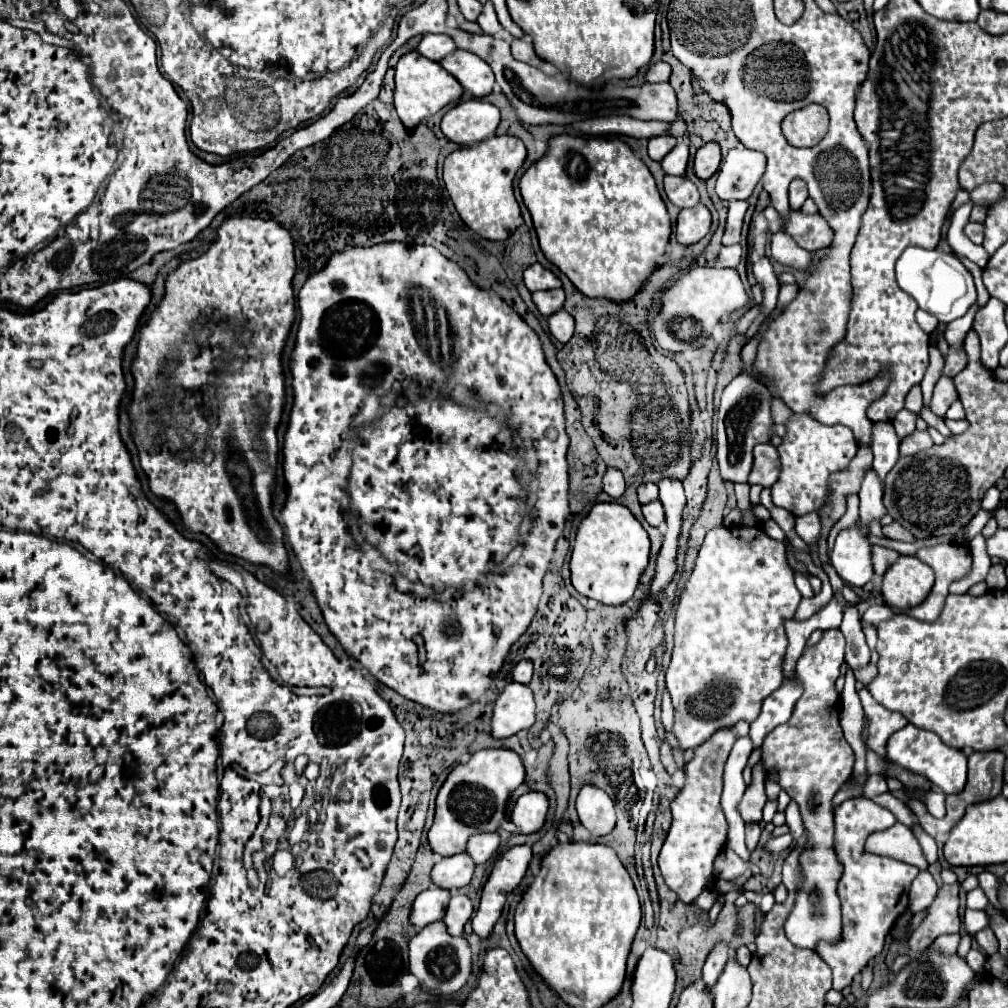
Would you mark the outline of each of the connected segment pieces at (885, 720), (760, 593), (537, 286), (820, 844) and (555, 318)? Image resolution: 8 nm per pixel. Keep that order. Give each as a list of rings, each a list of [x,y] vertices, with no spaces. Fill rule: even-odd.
[[[863,688],[859,692],[859,698],[861,698],[863,710],[865,710],[867,718],[869,718],[869,738],[867,738],[867,744],[879,756],[885,756],[885,742],[887,742],[889,734],[893,734],[899,728],[903,728],[907,724],[907,720],[899,712],[885,710],[881,704],[877,704],[867,688]]]
[[[715,526],[715,530],[709,530],[705,536],[705,542],[699,550],[697,562],[695,562],[695,570],[691,572],[685,590],[679,596],[679,604],[677,604],[677,618],[675,618],[675,648],[673,648],[673,656],[671,656],[671,664],[667,668],[667,690],[671,694],[673,706],[675,706],[675,726],[673,732],[681,744],[683,750],[687,748],[695,748],[699,744],[703,744],[703,740],[711,738],[711,734],[715,734],[715,730],[723,730],[723,728],[735,728],[735,724],[739,720],[747,720],[753,722],[759,716],[761,704],[763,700],[781,686],[783,682],[783,658],[785,658],[785,650],[787,650],[787,636],[785,636],[785,620],[791,620],[797,606],[801,602],[801,594],[795,586],[795,574],[791,570],[791,566],[787,564],[785,558],[785,544],[779,540],[773,540],[771,536],[765,534],[763,528],[759,526]]]
[[[539,262],[531,264],[523,272],[523,282],[529,288],[529,292],[537,290],[551,290],[551,288],[561,288],[561,280],[547,268],[543,268]]]
[[[827,630],[819,644],[815,644],[813,648],[807,648],[801,654],[801,658],[797,662],[797,674],[803,680],[803,696],[795,704],[791,720],[787,724],[779,724],[771,734],[767,734],[767,738],[763,742],[763,756],[761,758],[765,762],[765,770],[777,768],[779,784],[799,804],[803,824],[809,832],[807,850],[801,856],[803,858],[801,860],[803,870],[805,870],[805,884],[799,890],[795,908],[791,910],[791,914],[785,922],[787,938],[799,948],[815,948],[817,940],[831,940],[833,942],[835,938],[841,936],[841,906],[839,906],[839,898],[835,892],[837,882],[839,882],[839,874],[841,874],[841,864],[839,864],[835,850],[833,850],[831,800],[833,800],[835,792],[843,786],[843,782],[851,776],[853,762],[855,762],[855,754],[853,754],[851,746],[847,744],[847,740],[843,738],[843,730],[839,726],[839,708],[837,708],[839,696],[835,692],[835,680],[839,676],[843,656],[845,656],[845,636],[841,634],[841,630]]]
[[[559,310],[559,312],[555,312],[553,316],[549,316],[549,330],[551,330],[551,334],[553,334],[559,342],[567,344],[567,342],[571,340],[571,336],[573,336],[575,320],[573,320],[571,314],[567,314],[567,310]]]

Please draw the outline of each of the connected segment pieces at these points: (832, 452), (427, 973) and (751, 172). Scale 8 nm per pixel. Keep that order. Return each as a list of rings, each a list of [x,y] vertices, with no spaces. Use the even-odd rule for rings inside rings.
[[[793,414],[787,422],[787,434],[783,444],[777,448],[781,458],[781,476],[771,486],[773,504],[789,510],[795,516],[817,512],[829,494],[829,476],[835,470],[845,470],[857,452],[857,442],[853,442],[853,432],[847,426],[825,426],[805,414]]]
[[[433,922],[409,940],[409,970],[419,978],[423,990],[431,994],[453,994],[471,976],[471,946],[463,936],[447,934],[443,922]]]
[[[737,146],[729,150],[717,172],[717,196],[721,200],[747,200],[765,174],[765,154]]]

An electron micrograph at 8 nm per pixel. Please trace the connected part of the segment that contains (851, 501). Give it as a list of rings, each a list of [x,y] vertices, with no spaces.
[[[852,494],[847,497],[847,510],[842,518],[832,527],[827,538],[828,557],[831,558],[831,552],[834,547],[835,539],[838,532],[856,524],[859,520],[859,497]]]

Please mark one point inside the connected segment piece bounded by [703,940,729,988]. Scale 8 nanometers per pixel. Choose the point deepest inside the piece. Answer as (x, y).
(718, 956)

